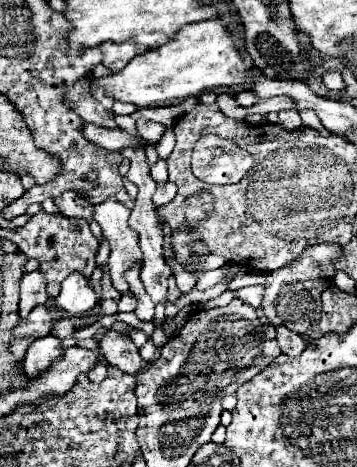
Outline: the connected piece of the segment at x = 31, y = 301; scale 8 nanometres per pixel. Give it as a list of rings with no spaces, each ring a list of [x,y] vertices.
[[[35,270],[29,274],[23,274],[21,278],[21,302],[19,302],[19,316],[27,318],[29,312],[47,302],[47,292],[45,292],[45,276],[43,272]]]

